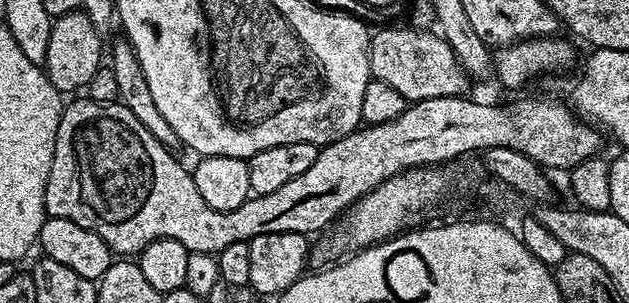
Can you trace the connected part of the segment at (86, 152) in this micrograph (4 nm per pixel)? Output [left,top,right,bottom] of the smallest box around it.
[44,95,604,258]

